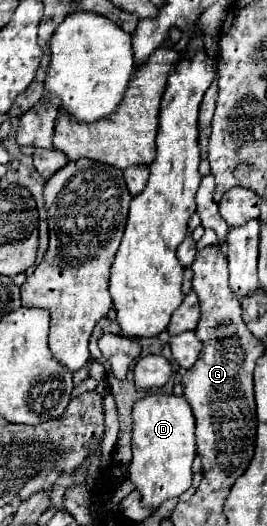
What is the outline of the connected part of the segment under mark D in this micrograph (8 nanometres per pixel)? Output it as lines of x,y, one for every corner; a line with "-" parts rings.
151,393
137,399
133,405
131,429
133,461
129,467
129,481
137,485
141,503
157,509
167,499
181,497
191,487
191,465
195,459
195,417
183,395

